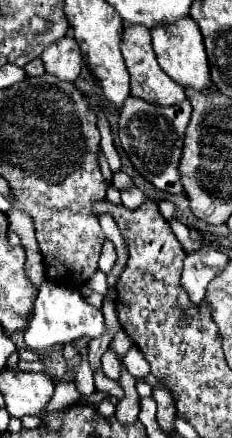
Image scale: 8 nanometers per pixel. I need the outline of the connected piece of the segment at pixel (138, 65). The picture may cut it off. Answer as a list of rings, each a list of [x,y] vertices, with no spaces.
[[[129,25],[123,31],[123,39],[121,39],[121,53],[131,77],[131,95],[141,97],[149,103],[157,103],[157,105],[175,105],[181,103],[185,99],[185,91],[183,87],[179,87],[179,83],[175,83],[159,65],[151,47],[151,33],[147,31],[147,27],[139,27],[139,25]]]

